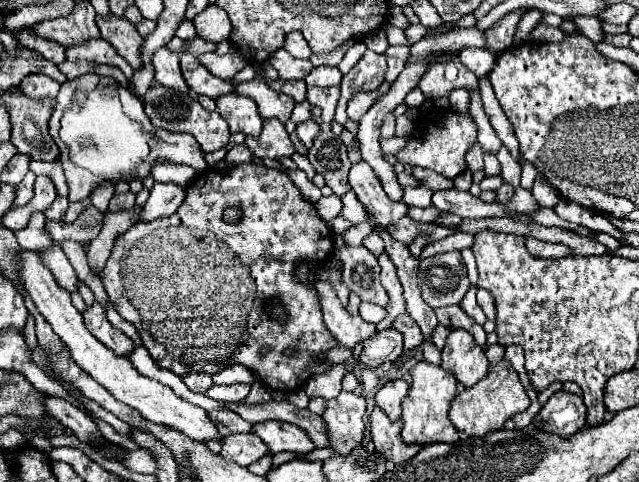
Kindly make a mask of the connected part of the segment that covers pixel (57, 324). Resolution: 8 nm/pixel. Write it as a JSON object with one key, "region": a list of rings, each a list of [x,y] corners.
{"region":[[[23,250],[21,256],[23,260],[23,268],[21,268],[21,282],[25,286],[25,290],[31,294],[31,298],[35,300],[37,308],[41,310],[41,314],[47,318],[47,322],[53,326],[55,334],[67,344],[71,358],[75,360],[75,364],[79,368],[83,368],[89,376],[93,376],[103,388],[107,388],[119,402],[139,410],[141,414],[145,414],[145,418],[149,418],[151,422],[161,422],[165,426],[173,426],[175,430],[181,430],[183,434],[189,434],[189,438],[197,440],[197,442],[209,442],[209,440],[221,440],[223,436],[219,434],[217,426],[213,426],[213,422],[209,420],[207,412],[199,406],[193,406],[189,402],[185,402],[183,398],[175,396],[173,390],[169,390],[169,386],[161,386],[159,382],[153,382],[151,378],[141,376],[135,366],[123,358],[117,356],[113,350],[109,350],[107,346],[103,346],[87,328],[83,322],[83,316],[77,312],[77,308],[71,304],[71,296],[65,294],[65,290],[61,290],[53,278],[53,274],[49,274],[49,270],[45,270],[45,266],[41,264],[37,252],[33,250]]]}

